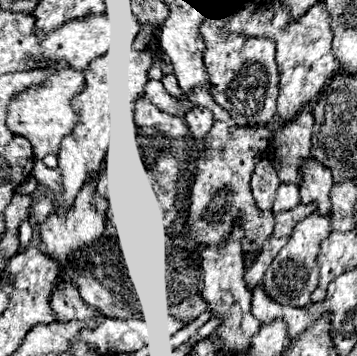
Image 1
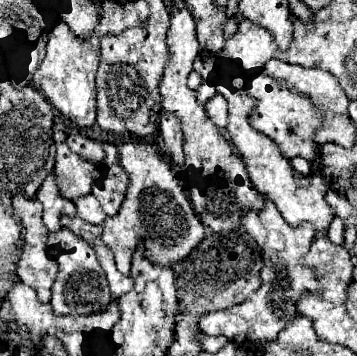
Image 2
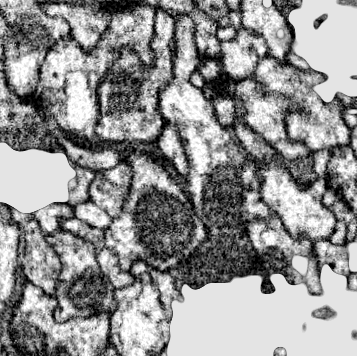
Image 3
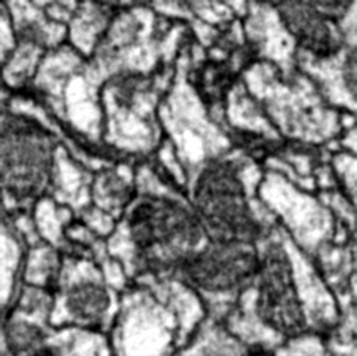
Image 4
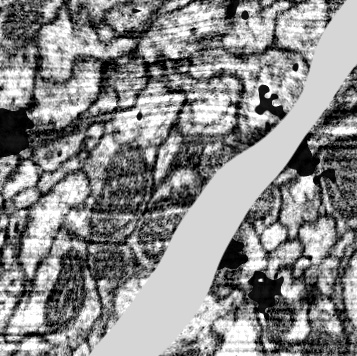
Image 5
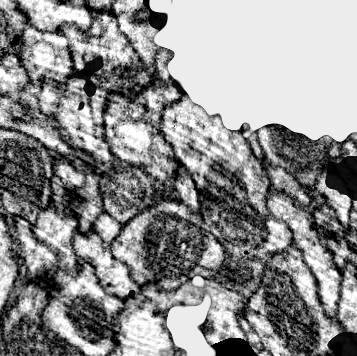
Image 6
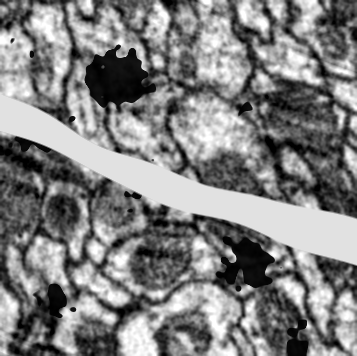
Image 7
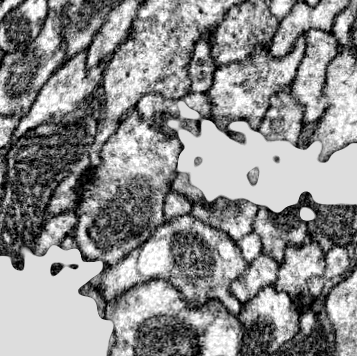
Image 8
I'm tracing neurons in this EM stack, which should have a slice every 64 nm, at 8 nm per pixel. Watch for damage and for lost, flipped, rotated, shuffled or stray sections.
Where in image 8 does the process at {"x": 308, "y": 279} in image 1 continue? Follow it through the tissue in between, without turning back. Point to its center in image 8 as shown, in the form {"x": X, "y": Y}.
{"x": 272, "y": 318}

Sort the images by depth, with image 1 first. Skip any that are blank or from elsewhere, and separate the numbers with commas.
1, 2, 3, 4, 5, 6, 7, 8

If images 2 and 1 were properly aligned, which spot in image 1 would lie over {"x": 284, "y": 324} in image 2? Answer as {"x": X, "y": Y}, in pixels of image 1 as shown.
{"x": 60, "y": 337}

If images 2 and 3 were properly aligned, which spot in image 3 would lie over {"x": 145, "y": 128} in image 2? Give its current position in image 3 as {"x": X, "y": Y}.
{"x": 144, "y": 127}

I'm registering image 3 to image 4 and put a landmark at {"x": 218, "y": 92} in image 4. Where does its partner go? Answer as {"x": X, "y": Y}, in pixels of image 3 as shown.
{"x": 223, "y": 94}

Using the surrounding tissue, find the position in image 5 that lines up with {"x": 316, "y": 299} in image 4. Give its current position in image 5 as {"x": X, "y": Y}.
{"x": 37, "y": 292}

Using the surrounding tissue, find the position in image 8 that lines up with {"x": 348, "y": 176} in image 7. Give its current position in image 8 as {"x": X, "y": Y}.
{"x": 10, "y": 201}

